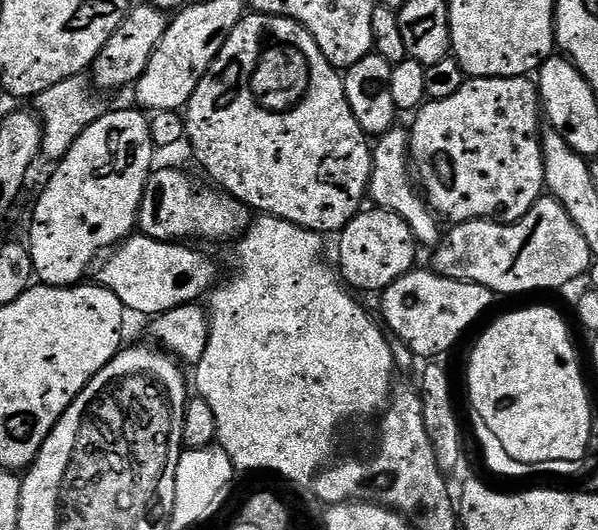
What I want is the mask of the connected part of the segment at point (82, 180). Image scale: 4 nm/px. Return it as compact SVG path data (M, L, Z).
M125 108L122 112L106 111L104 116L87 126L87 130L79 134L71 150L67 150L65 157L54 167L57 169L54 170L53 177L46 182L41 198L33 210L37 221L30 226L27 237L37 271L36 279L40 283L51 284L55 288L67 288L82 283L86 279L85 271L94 267L93 259L97 255L100 257L108 253L121 241L134 235L139 224L145 187L155 168L155 145L150 117L144 111L133 108Z

